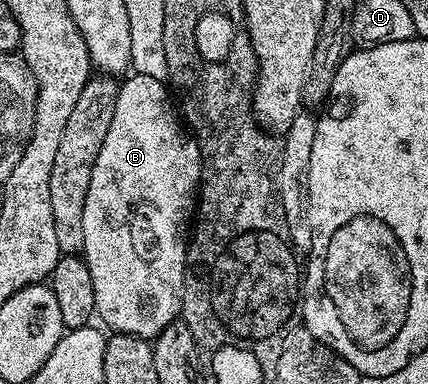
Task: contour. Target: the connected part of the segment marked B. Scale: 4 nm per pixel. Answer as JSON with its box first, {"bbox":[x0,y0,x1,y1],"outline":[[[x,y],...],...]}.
{"bbox":[83,72,203,340],"outline":[[[132,72],[119,86],[117,107],[113,107],[113,123],[109,123],[109,131],[105,135],[105,143],[101,143],[101,152],[97,154],[97,163],[93,163],[93,179],[89,179],[89,192],[85,195],[83,258],[93,278],[94,303],[99,319],[118,333],[132,334],[135,337],[152,340],[175,321],[182,312],[182,291],[184,273],[187,270],[187,246],[189,244],[189,228],[197,205],[198,186],[203,171],[203,161],[199,157],[199,143],[189,136],[172,98],[169,89],[162,81],[152,75]]]}

